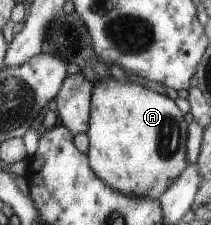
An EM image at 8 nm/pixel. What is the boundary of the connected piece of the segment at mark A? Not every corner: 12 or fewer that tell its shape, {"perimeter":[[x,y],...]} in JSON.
{"perimeter":[[92,85],[87,154],[121,194],[161,198],[189,164],[171,98]]}

